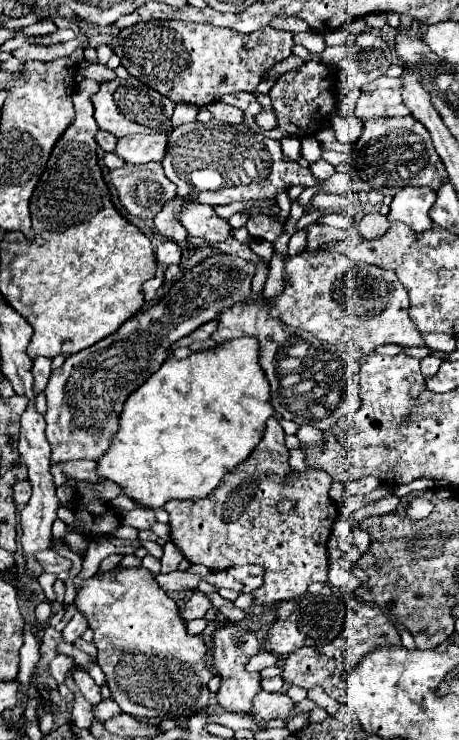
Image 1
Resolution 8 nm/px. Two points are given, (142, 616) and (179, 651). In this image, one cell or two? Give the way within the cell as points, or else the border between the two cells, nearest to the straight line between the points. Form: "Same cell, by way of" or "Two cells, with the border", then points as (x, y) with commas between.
Same cell, by way of (152, 640)

